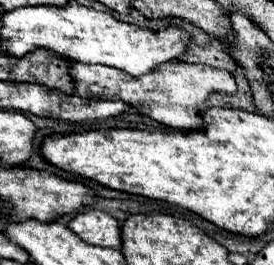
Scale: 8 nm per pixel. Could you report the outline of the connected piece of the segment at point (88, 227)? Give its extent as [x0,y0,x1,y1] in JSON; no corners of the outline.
[69,211,121,249]

